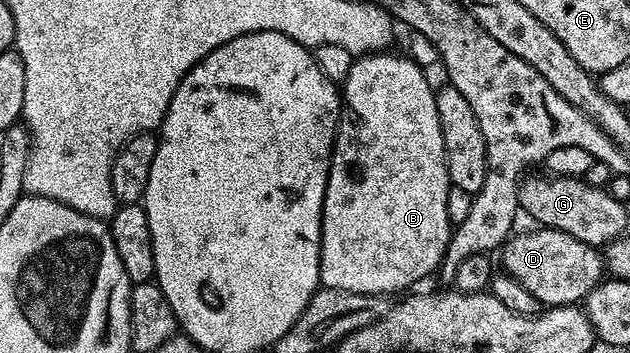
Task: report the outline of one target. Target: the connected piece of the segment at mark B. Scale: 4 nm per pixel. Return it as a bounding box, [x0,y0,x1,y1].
[321,53,451,296]

